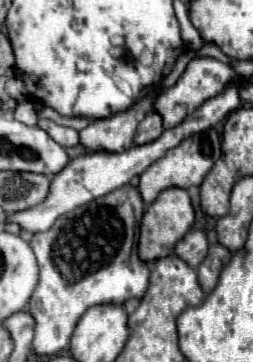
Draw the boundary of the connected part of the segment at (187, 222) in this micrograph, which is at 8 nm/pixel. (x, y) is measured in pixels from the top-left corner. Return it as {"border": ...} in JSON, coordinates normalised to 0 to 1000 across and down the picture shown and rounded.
{"border":[[[668,522],[668,528],[636,528],[636,539],[581,572],[565,605],[557,605],[557,633],[549,633],[549,677],[542,677],[542,704],[565,727],[605,727],[636,710],[660,710],[692,671],[755,633],[771,610],[771,588],[755,572],[755,550],[739,539],[731,522]]]}

